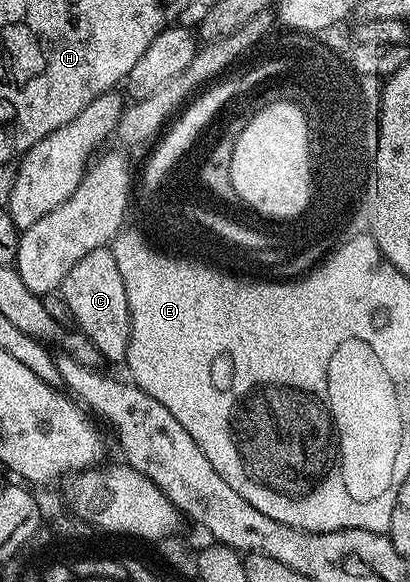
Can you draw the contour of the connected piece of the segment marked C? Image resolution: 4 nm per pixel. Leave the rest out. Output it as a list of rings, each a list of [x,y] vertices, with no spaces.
[[[111,248],[95,249],[90,255],[78,259],[60,284],[59,291],[70,305],[75,328],[91,341],[103,360],[123,362],[128,356],[132,320],[126,283]]]

